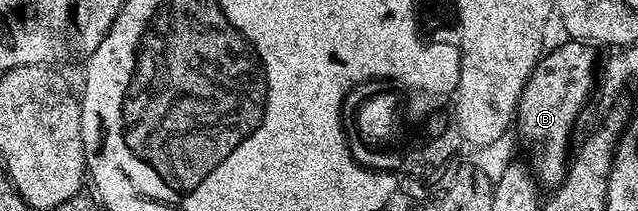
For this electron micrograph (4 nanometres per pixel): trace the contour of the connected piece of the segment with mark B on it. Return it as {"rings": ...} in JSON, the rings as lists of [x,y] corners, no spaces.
{"rings":[[[568,39],[562,42],[558,49],[550,48],[531,71],[515,114],[515,129],[533,144],[531,165],[536,180],[548,187],[560,185],[565,177],[567,158],[571,153],[569,136],[573,133],[573,124],[581,108],[588,103],[593,93],[593,76],[599,73],[597,61],[593,58],[594,50],[590,46]]]}

